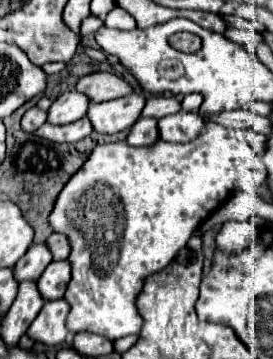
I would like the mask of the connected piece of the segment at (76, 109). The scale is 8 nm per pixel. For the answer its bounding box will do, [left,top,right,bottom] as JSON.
[48,92,90,124]

